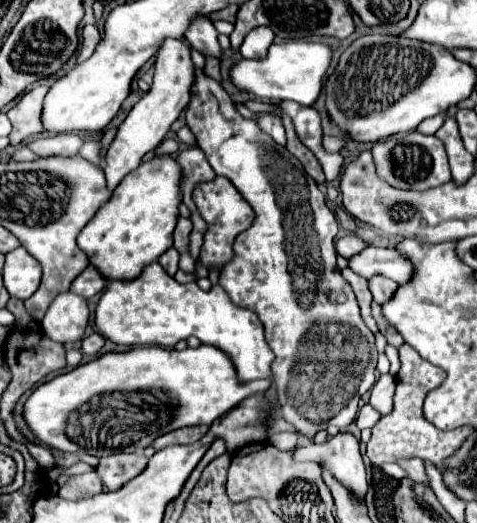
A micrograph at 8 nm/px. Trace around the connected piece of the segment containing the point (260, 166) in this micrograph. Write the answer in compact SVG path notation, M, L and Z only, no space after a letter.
M195 68L191 102L187 106L187 126L195 134L197 146L205 152L215 174L229 178L257 214L253 226L235 238L235 258L221 272L219 284L231 296L233 304L253 310L265 326L265 338L275 352L271 370L283 418L307 440L313 440L319 430L333 424L349 426L357 416L359 398L375 384L377 350L373 334L359 316L355 294L343 280L335 262L333 240L339 230L335 214L329 210L323 192L303 170L301 162L285 146L279 146L261 132L255 120L245 120L223 86L201 68Z

